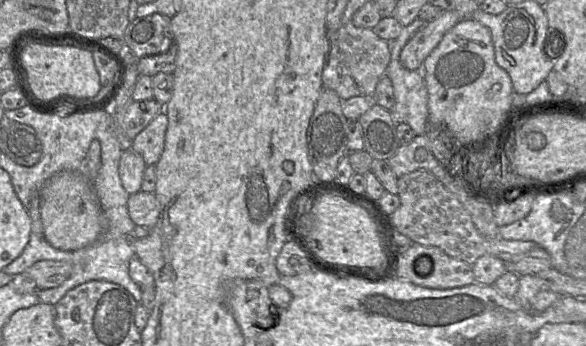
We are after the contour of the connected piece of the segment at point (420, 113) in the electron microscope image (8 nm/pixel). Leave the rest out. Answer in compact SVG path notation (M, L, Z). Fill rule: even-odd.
M416 18L411 24L402 28L400 35L389 42L390 63L386 75L390 78L395 96L395 104L390 111L393 121L396 124L408 124L416 135L425 135L429 128L428 121L428 91L421 71L406 69L400 62L400 54L417 31L425 27L429 22Z

